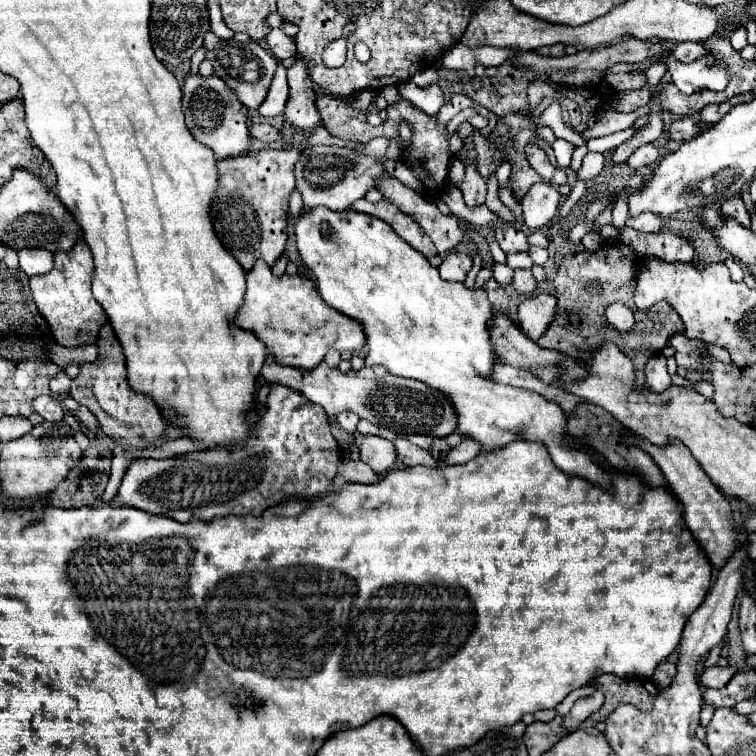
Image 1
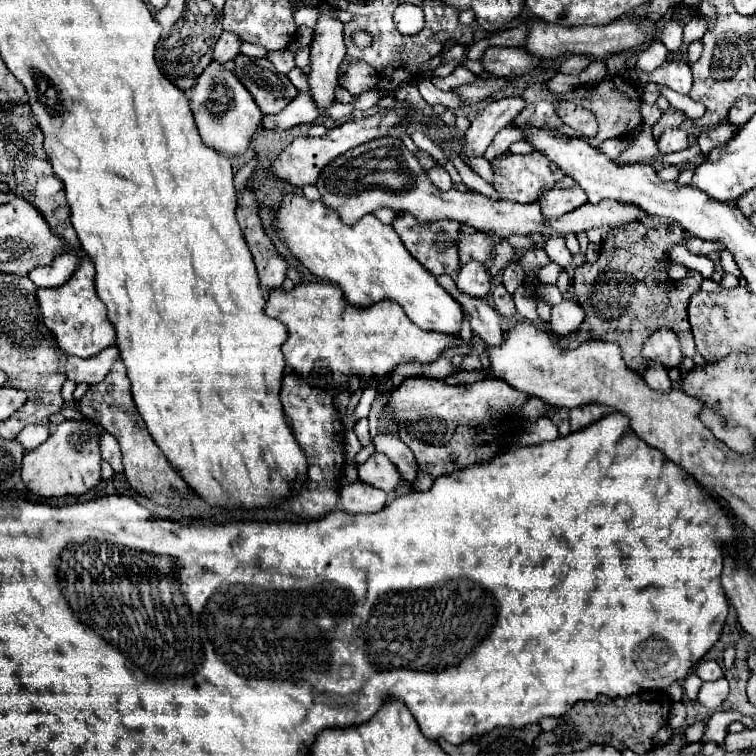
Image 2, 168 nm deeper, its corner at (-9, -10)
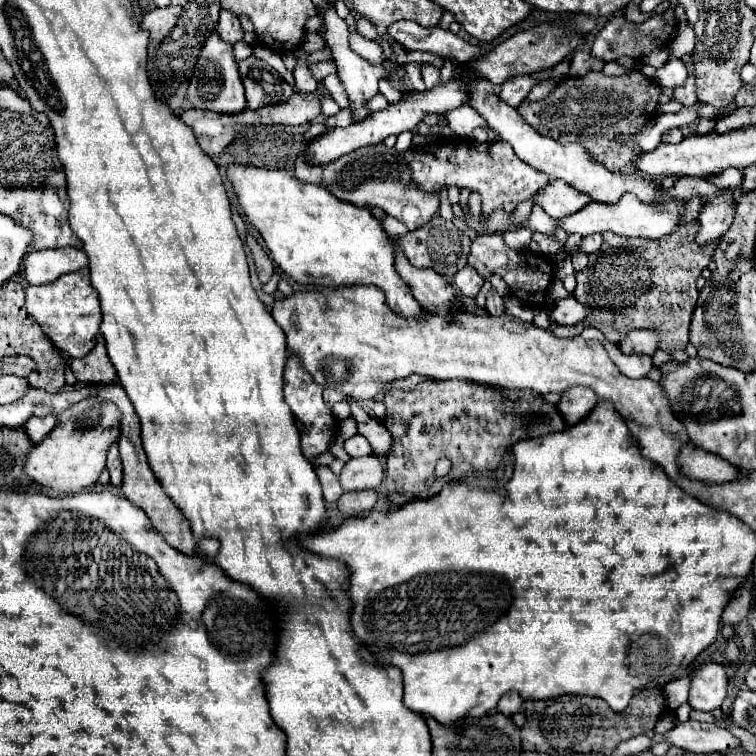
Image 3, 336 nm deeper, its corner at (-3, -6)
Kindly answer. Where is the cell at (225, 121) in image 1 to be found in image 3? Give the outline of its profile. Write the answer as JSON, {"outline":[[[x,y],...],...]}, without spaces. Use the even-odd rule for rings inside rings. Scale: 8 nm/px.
{"outline":[[[213,31],[201,49],[199,61],[195,65],[189,89],[187,89],[187,99],[195,109],[209,109],[209,111],[219,111],[219,113],[241,113],[247,109],[247,99],[243,91],[243,83],[237,71],[237,63],[233,59],[233,45],[225,43],[219,39],[219,35]]]}

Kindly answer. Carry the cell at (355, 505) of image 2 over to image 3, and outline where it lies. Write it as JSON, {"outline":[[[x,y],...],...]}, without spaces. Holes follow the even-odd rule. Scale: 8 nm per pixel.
{"outline":[[[365,489],[365,491],[349,491],[349,493],[343,493],[339,497],[339,501],[337,501],[337,507],[339,507],[339,511],[345,517],[353,517],[353,515],[371,511],[375,503],[377,503],[377,491]]]}

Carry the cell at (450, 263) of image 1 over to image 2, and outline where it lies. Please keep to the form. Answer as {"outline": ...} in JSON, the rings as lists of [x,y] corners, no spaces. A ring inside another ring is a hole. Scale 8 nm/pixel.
{"outline":[[[467,263],[457,273],[457,287],[471,297],[485,297],[491,289],[489,275],[481,263]]]}

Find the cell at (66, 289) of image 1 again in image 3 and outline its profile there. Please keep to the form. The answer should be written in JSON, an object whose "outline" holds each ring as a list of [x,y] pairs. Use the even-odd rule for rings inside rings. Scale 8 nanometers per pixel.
{"outline":[[[87,269],[61,275],[57,281],[49,285],[29,285],[25,289],[25,295],[27,311],[35,317],[39,325],[43,325],[43,333],[67,357],[83,357],[95,347],[95,337],[101,325],[101,309],[97,293],[91,289]]]}

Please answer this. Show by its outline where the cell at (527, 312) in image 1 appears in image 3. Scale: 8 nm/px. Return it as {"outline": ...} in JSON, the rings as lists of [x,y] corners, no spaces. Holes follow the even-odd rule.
{"outline":[[[567,297],[567,299],[557,299],[553,309],[551,309],[551,319],[557,325],[575,325],[579,323],[583,317],[587,315],[585,305],[581,305],[575,297]]]}

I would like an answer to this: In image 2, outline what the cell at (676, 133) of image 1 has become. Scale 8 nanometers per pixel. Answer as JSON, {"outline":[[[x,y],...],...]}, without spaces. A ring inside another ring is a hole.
{"outline":[[[719,123],[715,127],[707,127],[699,133],[697,137],[697,145],[701,147],[703,155],[709,155],[715,147],[723,147],[735,133],[739,127],[729,125],[729,123]]]}

